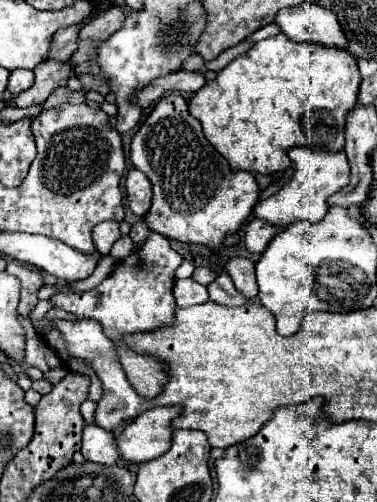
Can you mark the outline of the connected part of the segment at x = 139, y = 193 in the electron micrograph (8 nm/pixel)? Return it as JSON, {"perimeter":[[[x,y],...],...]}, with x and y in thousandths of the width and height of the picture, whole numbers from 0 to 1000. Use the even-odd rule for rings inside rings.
{"perimeter":[[[366,337],[340,341],[340,349],[334,349],[334,388],[340,388],[340,408],[345,408],[355,428],[382,428],[398,416],[403,369],[377,341],[366,341]]]}

